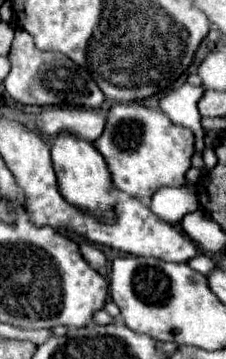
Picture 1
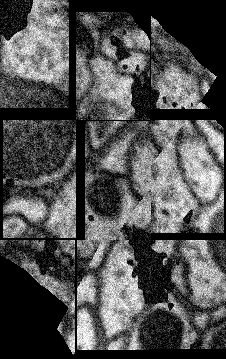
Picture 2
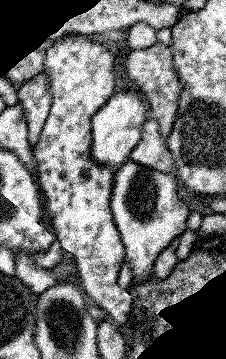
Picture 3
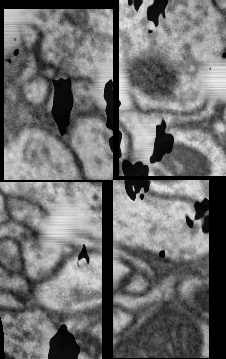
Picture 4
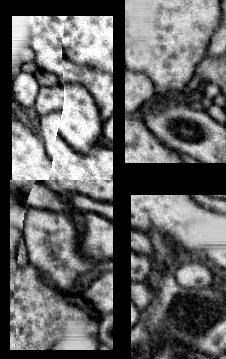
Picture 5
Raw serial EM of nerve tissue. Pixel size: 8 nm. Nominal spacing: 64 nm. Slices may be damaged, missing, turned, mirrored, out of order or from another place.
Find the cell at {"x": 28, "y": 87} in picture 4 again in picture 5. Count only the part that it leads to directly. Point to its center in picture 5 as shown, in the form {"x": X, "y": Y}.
{"x": 26, "y": 87}

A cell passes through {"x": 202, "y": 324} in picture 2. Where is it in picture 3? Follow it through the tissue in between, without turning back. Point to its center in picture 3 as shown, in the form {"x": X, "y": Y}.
{"x": 37, "y": 280}

